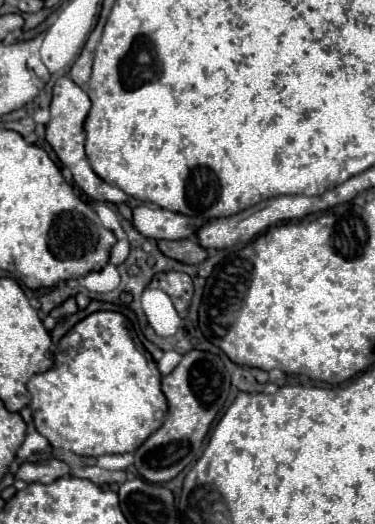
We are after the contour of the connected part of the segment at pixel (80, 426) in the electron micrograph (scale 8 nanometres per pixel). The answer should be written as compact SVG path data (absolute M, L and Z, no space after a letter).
M97 311L77 323L59 341L55 349L55 365L41 375L33 375L27 387L37 431L47 437L51 447L83 457L135 453L135 449L161 427L167 415L167 399L161 393L161 373L157 371L157 363L133 341L125 317L113 311Z

